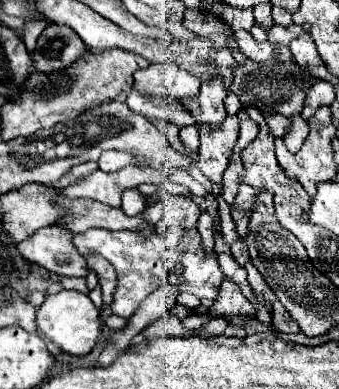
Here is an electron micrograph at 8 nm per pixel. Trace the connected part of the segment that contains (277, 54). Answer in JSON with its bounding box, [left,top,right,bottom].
[235,31,294,63]

